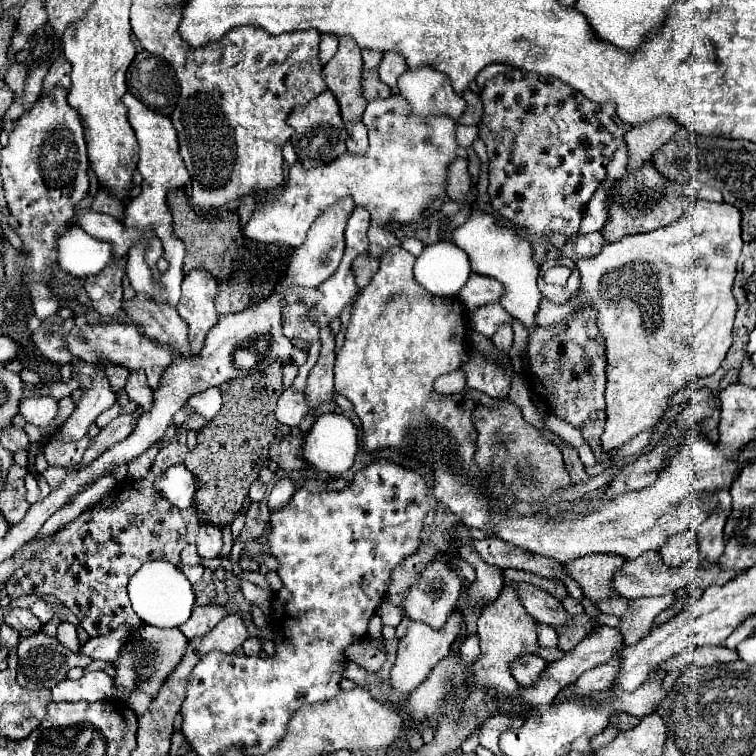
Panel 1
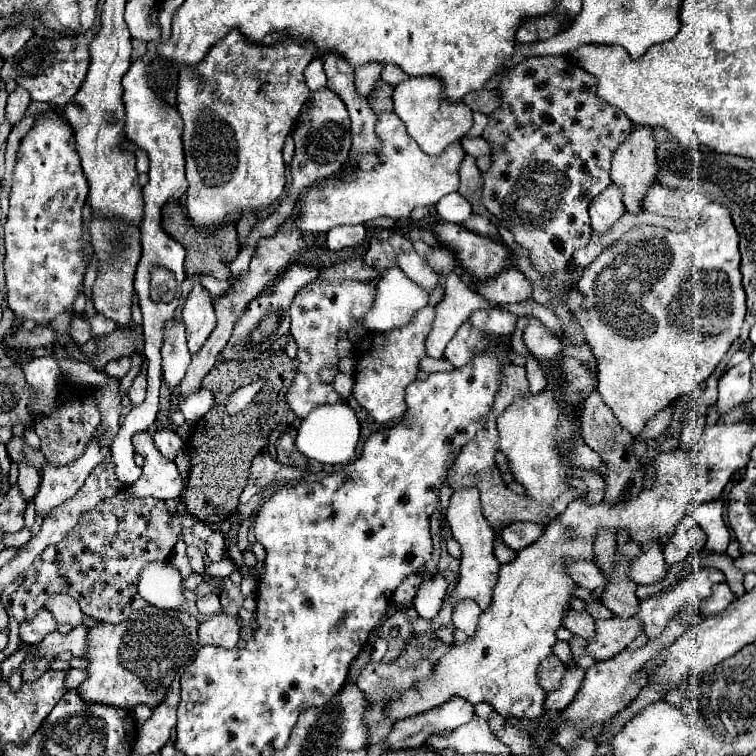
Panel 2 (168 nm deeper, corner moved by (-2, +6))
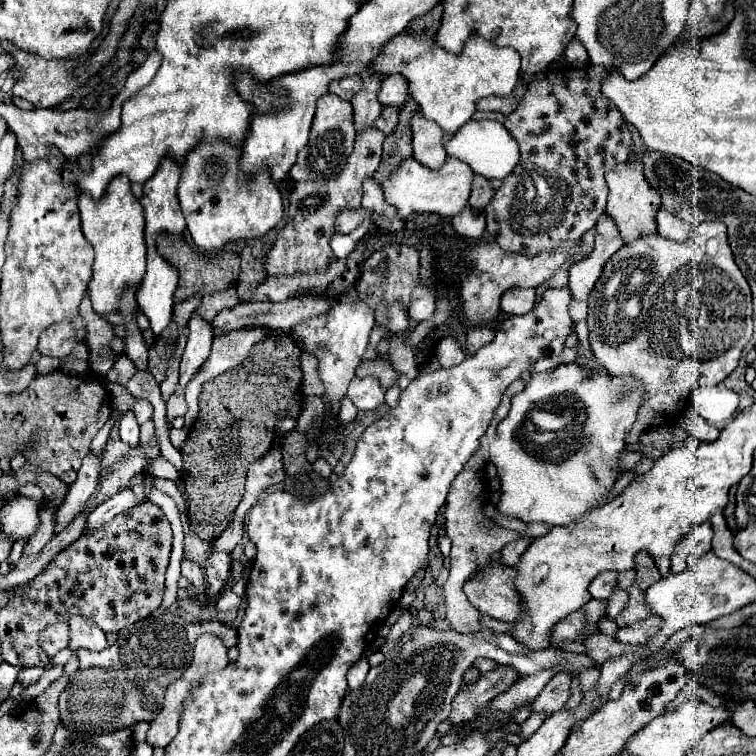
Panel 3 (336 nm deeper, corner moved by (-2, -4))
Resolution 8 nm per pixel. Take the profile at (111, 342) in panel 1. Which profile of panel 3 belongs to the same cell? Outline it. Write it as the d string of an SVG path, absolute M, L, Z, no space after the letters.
M111 414L110 418L107 420L105 425L99 430L99 432L93 438L90 450L94 454L100 454L104 450L106 442L110 437L110 432L115 424L115 421L116 417L114 417L114 415Z

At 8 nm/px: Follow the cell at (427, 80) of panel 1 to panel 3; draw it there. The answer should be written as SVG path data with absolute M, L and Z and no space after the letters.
M416 114L412 118L412 144L414 144L414 158L428 166L430 170L438 170L446 160L444 138L450 138L436 122L426 120L424 116Z

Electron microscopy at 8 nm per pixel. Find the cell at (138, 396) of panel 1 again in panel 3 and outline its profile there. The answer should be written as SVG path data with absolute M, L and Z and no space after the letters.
M138 400L132 410L134 410L134 416L136 416L138 424L144 424L152 418L152 404L148 400Z

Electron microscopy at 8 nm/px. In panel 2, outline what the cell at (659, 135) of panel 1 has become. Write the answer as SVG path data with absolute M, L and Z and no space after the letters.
M636 126L632 134L620 144L620 148L614 152L612 158L612 170L610 178L614 184L618 184L624 190L624 206L626 212L638 214L642 198L646 190L656 182L656 172L658 172L658 158L656 158L656 138L654 138L654 128L648 126Z

